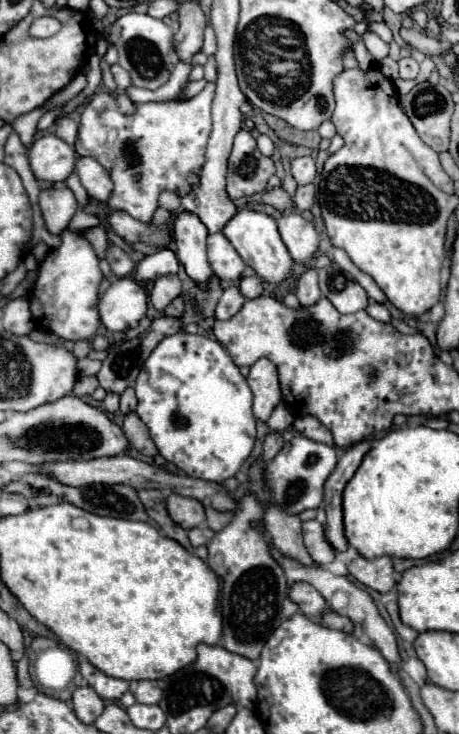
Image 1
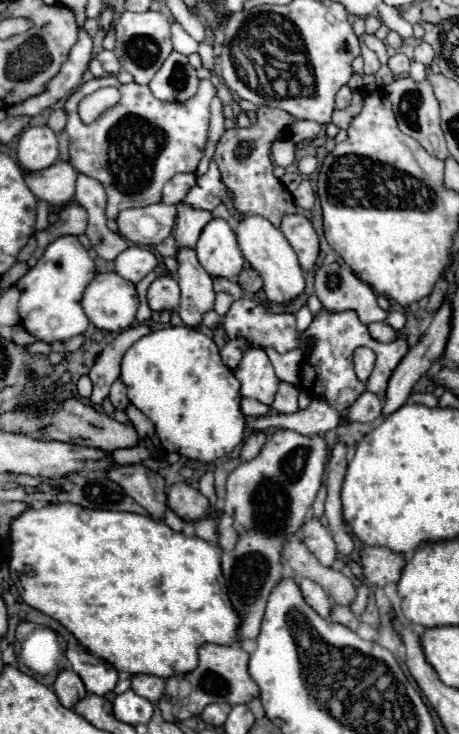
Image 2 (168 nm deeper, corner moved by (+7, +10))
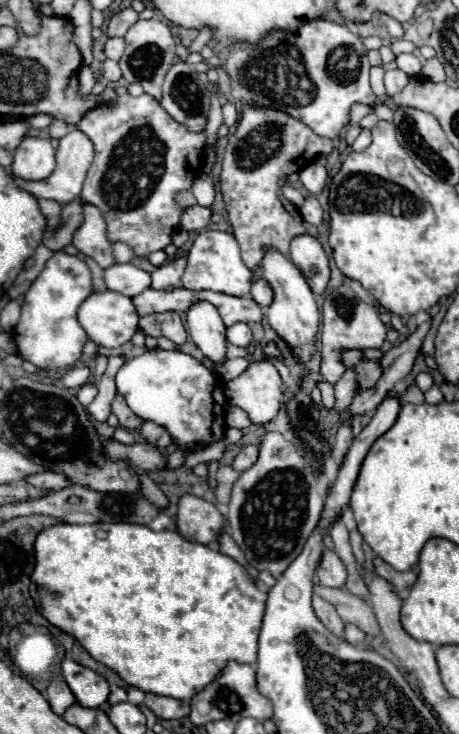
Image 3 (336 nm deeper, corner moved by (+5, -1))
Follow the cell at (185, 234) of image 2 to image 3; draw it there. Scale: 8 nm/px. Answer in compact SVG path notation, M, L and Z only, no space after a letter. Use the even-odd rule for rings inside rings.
M176 256L174 260L168 260L166 264L158 266L152 274L152 288L156 290L168 290L180 284L180 276L186 270L186 256Z

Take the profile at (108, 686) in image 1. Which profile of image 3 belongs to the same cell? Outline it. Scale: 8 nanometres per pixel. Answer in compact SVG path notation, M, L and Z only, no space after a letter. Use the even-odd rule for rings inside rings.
M64 660L62 674L80 706L98 708L100 704L104 704L108 700L108 694L110 694L108 682L104 676L96 674L94 670L86 668L74 660Z

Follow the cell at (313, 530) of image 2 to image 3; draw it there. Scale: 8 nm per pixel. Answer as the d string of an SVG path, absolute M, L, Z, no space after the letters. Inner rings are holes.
M324 550L316 568L316 582L330 588L340 588L346 582L346 566L334 550Z

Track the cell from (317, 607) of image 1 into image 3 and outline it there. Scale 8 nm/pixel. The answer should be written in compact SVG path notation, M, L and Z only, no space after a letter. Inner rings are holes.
M316 594L312 596L312 608L314 608L318 620L320 620L334 636L342 638L342 634L344 634L344 622L342 622L342 618L338 616L336 608L334 608L330 602L326 602L324 598L316 596Z

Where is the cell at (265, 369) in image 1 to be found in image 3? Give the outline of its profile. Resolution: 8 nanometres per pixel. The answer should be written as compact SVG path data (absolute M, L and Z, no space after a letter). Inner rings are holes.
M252 362L238 378L224 382L224 394L232 406L242 408L254 424L276 418L282 402L282 380L270 362Z

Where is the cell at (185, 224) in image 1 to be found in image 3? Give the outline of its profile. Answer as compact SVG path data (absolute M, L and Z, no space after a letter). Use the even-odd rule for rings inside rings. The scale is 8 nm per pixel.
M198 300L188 308L186 330L206 358L216 364L226 358L226 326L210 302Z

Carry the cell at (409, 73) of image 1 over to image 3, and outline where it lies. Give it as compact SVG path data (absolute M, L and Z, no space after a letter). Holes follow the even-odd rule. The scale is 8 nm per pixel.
M398 68L386 70L386 76L384 76L386 94L388 94L388 96L394 96L394 94L402 92L402 88L408 84L408 80L410 80L410 78L408 78L402 70L398 70Z

